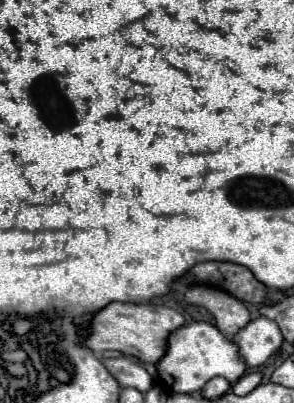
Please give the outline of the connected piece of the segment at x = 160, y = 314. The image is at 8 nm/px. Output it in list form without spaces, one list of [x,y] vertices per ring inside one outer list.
[[[113,302],[107,308],[103,308],[91,324],[91,336],[85,340],[85,344],[95,352],[105,352],[105,350],[117,350],[127,356],[135,356],[137,360],[145,364],[157,364],[163,354],[167,352],[169,346],[169,336],[185,326],[183,314],[179,314],[173,308],[167,306],[155,306],[155,304],[123,304],[123,302]]]

